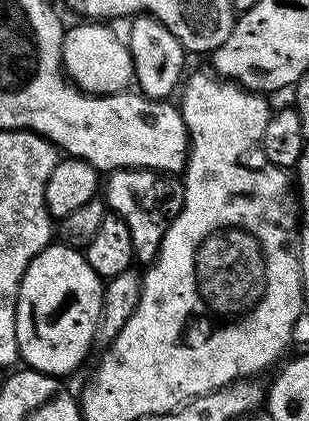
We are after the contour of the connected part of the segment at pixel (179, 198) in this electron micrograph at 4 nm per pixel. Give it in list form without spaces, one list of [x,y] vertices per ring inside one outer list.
[[[126,169],[114,171],[108,176],[107,207],[116,218],[122,219],[131,229],[133,250],[136,258],[152,264],[161,251],[161,239],[169,232],[169,224],[185,208],[185,184],[176,174],[144,169]]]

